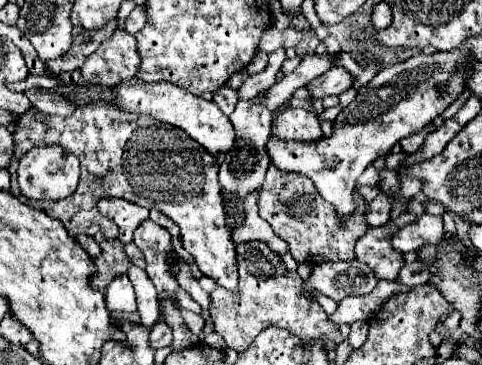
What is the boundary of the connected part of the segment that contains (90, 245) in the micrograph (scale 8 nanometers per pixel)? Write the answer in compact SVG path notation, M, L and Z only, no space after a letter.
M78 235L76 237L76 241L88 251L88 255L90 257L98 257L98 253L100 253L100 245L94 241L94 237L88 237L88 235Z

